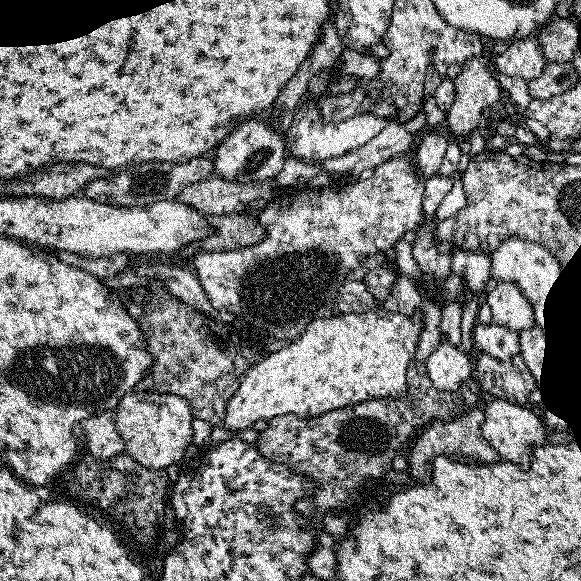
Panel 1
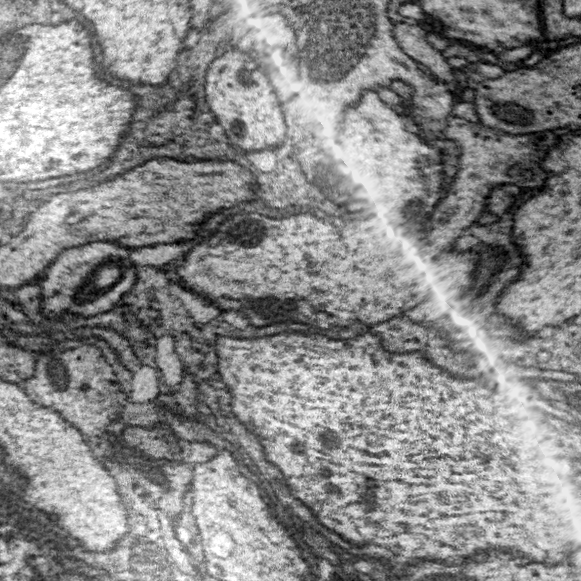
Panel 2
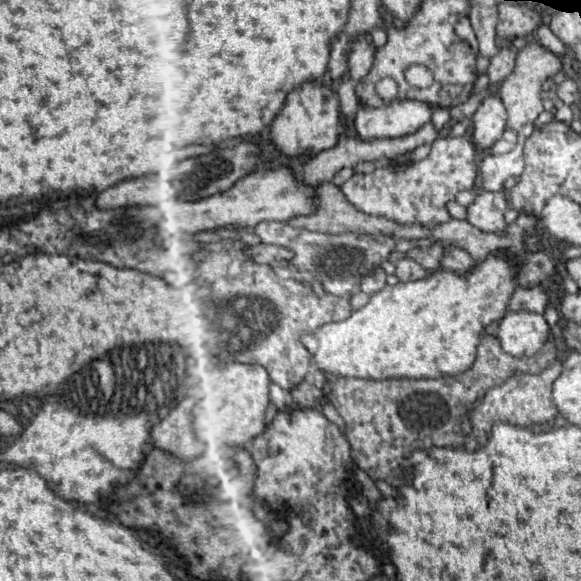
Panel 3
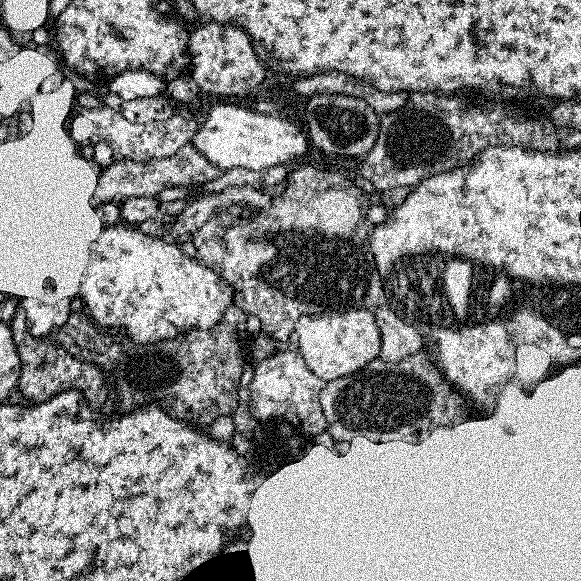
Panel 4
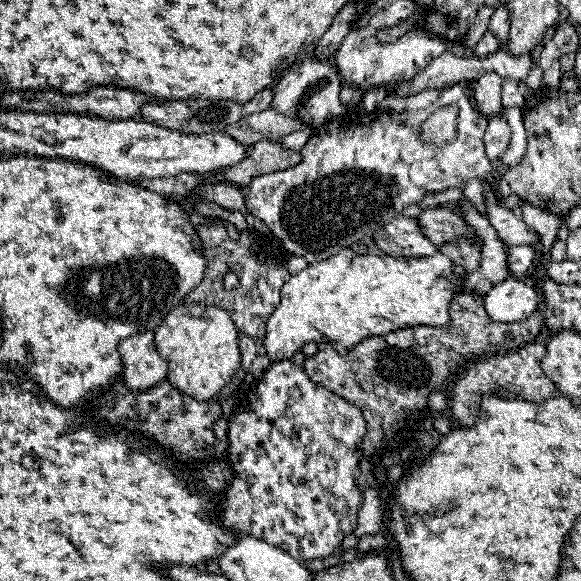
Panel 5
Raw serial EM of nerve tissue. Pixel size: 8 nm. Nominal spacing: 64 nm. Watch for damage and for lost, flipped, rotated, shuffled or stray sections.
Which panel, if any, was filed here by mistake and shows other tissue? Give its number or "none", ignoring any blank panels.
2

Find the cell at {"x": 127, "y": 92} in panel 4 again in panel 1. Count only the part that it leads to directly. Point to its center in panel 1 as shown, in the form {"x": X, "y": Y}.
{"x": 308, "y": 137}

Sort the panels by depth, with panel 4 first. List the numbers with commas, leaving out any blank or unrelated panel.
4, 3, 1, 5

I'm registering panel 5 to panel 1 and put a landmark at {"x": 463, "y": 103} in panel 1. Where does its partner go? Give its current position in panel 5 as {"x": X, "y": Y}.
{"x": 519, "y": 28}

